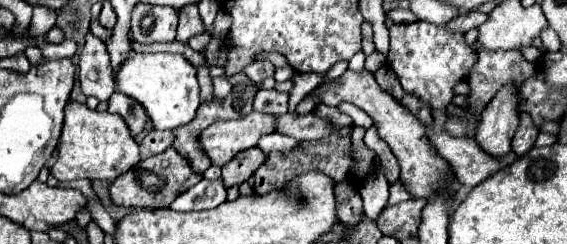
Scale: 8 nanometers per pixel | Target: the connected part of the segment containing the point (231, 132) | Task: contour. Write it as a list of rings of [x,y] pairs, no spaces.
[[[251,111],[237,121],[217,121],[199,135],[199,145],[213,165],[223,167],[239,151],[257,145],[261,135],[275,131],[275,117]]]

